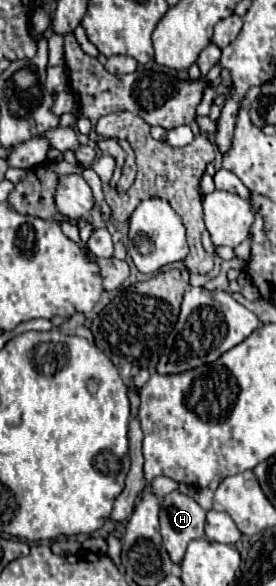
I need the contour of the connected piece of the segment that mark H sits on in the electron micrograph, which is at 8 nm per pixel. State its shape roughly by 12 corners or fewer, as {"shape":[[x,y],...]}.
{"shape":[[173,490],[161,498],[163,546],[179,564],[203,536],[205,510]]}

